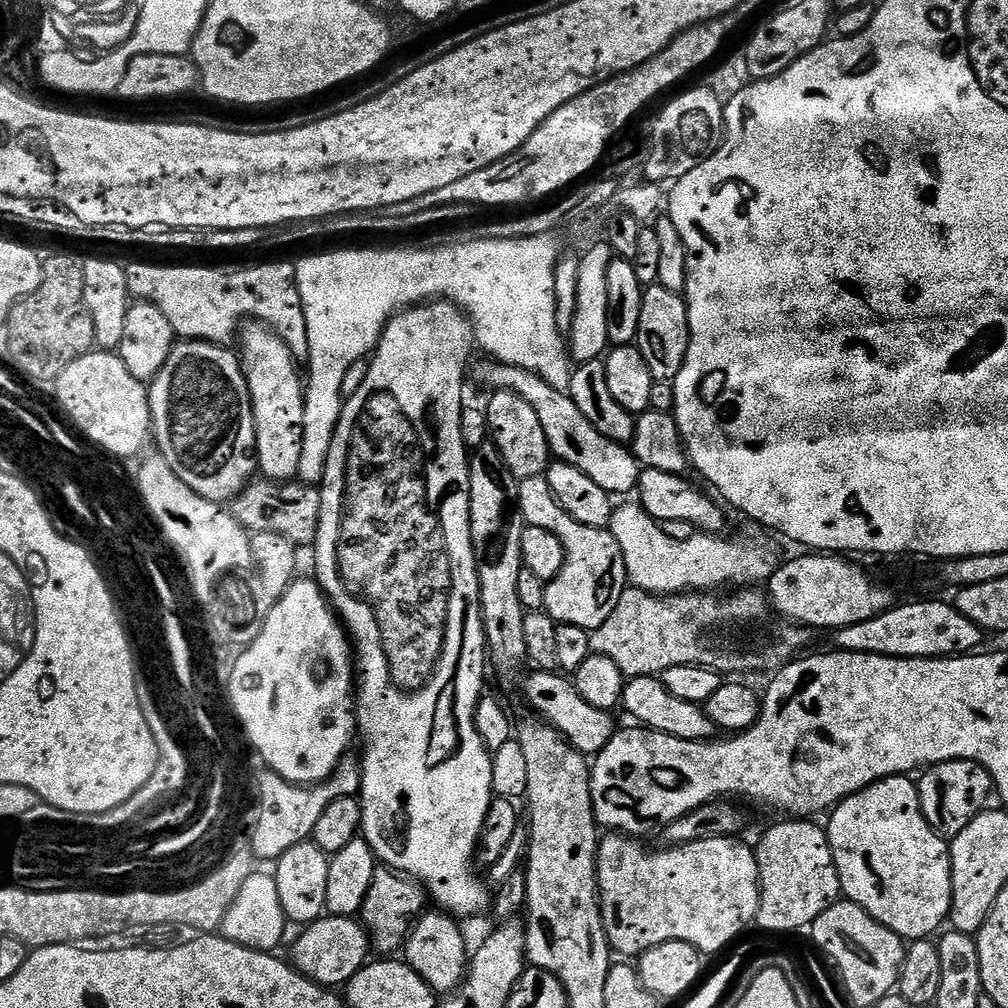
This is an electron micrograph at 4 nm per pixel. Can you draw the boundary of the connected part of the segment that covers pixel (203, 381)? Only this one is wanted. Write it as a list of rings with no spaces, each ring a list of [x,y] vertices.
[[[180,340],[173,344],[162,370],[147,385],[152,434],[166,466],[202,498],[223,505],[231,501],[257,475],[256,423],[248,383],[239,355],[231,347],[205,340]]]

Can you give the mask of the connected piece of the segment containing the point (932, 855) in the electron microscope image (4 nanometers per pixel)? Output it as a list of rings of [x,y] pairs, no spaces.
[[[907,775],[887,776],[840,801],[828,818],[828,845],[838,870],[841,893],[905,941],[923,940],[939,933],[940,923],[948,920],[952,908],[952,850],[949,841],[926,822],[917,781]]]

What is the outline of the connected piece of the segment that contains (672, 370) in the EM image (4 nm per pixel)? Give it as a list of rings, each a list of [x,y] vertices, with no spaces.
[[[661,284],[647,285],[642,298],[642,314],[638,317],[638,334],[634,347],[649,366],[653,381],[675,381],[678,370],[682,370],[682,362],[686,362],[689,342],[687,299],[681,293],[666,290]]]

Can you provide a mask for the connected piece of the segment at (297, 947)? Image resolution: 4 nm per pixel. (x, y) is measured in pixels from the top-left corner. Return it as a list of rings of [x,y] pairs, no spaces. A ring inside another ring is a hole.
[[[325,914],[313,924],[307,925],[301,932],[304,933],[292,944],[290,963],[303,976],[310,978],[323,988],[336,990],[347,985],[348,980],[354,978],[354,974],[358,974],[358,970],[369,963],[368,932],[359,919]]]

